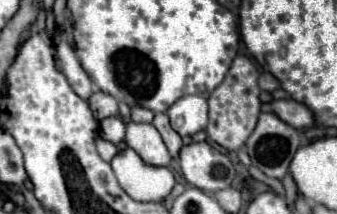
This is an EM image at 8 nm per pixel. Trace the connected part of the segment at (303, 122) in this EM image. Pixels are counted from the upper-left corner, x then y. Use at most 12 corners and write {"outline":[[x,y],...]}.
{"outline":[[295,99],[273,101],[263,111],[277,111],[297,129],[315,125],[313,111]]}

